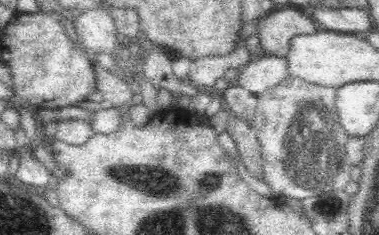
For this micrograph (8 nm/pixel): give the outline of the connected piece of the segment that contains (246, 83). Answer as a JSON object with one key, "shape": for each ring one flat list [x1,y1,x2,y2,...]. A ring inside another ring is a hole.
{"shape":[[264,53,252,58,240,68,236,84,258,95,275,87,287,76,287,58]]}

